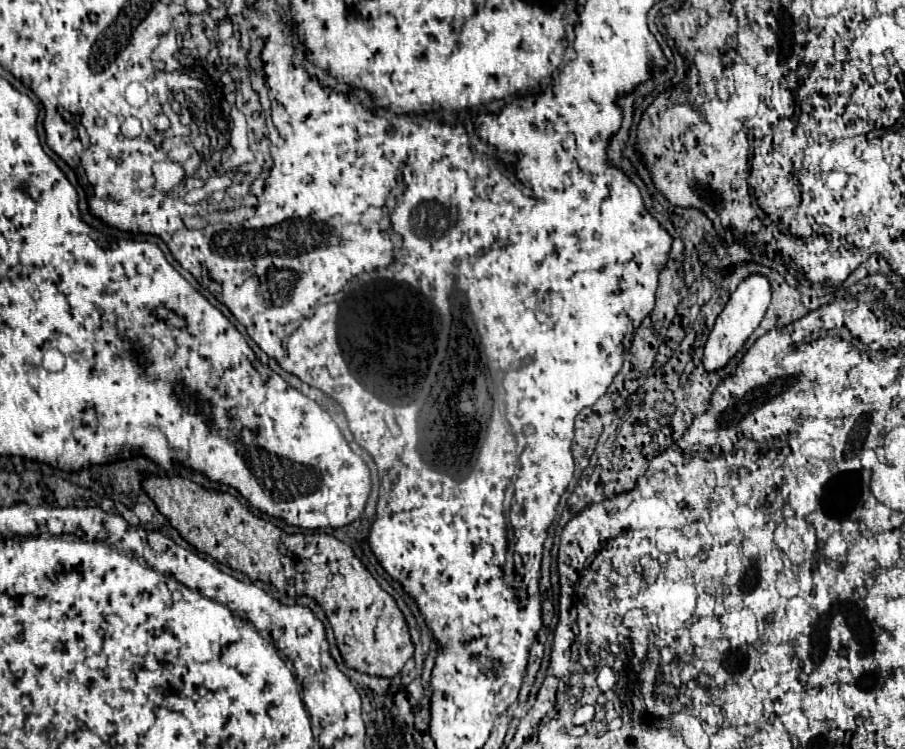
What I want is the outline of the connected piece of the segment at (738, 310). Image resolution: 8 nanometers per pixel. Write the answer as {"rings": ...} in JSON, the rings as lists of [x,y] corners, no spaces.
{"rings":[[[749,274],[731,294],[729,302],[725,304],[723,312],[717,316],[715,326],[709,334],[709,340],[705,344],[705,356],[703,356],[703,364],[707,370],[719,370],[723,368],[745,344],[745,340],[749,338],[749,334],[759,326],[759,322],[765,316],[765,310],[771,302],[771,282],[765,274]]]}

